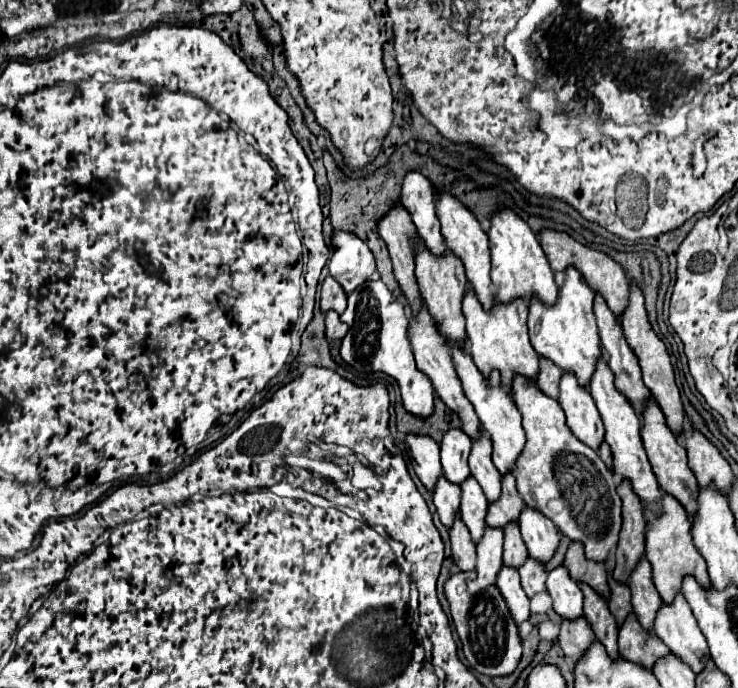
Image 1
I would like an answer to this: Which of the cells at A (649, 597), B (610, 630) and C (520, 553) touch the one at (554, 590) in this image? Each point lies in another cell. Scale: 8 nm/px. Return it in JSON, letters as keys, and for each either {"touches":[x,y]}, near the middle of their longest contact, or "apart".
{"A":"apart","B":{"touches":[583,599]},"C":"apart"}

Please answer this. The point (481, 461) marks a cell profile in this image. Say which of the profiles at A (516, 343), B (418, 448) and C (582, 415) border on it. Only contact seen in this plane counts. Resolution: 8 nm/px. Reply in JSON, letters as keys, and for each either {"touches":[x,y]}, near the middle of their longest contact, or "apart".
{"A":"apart","B":"apart","C":"apart"}

